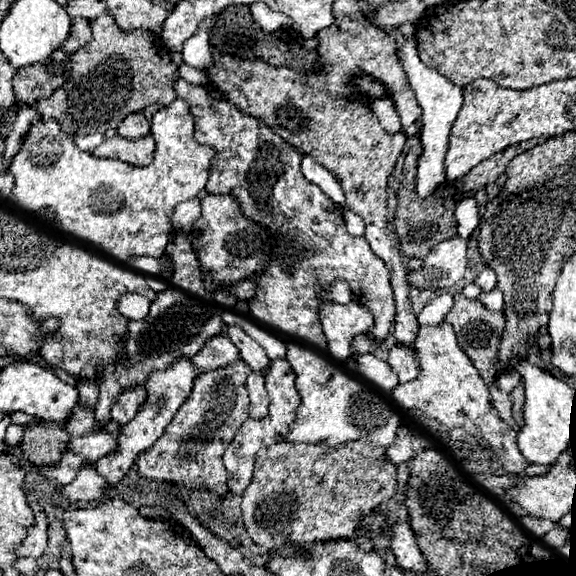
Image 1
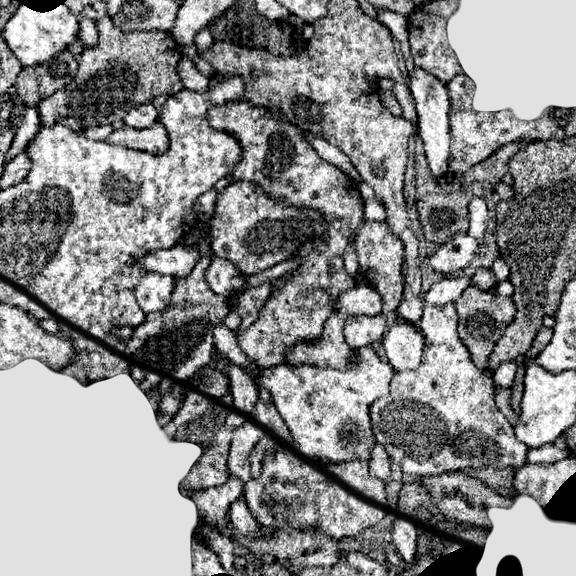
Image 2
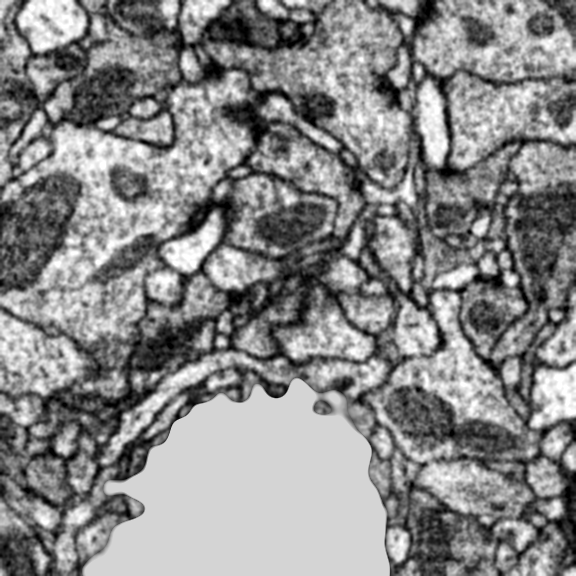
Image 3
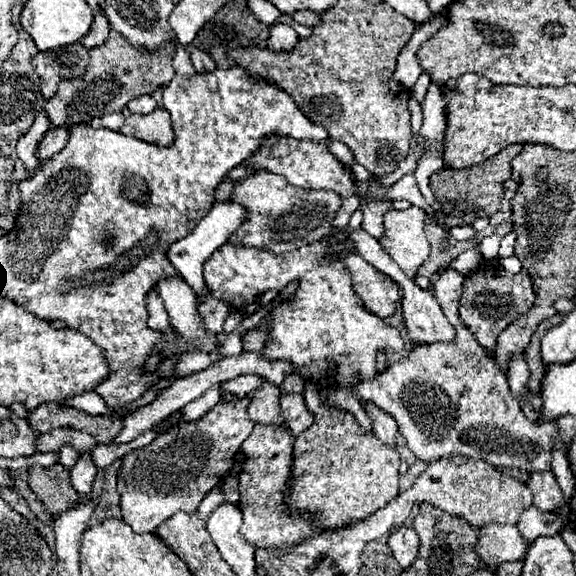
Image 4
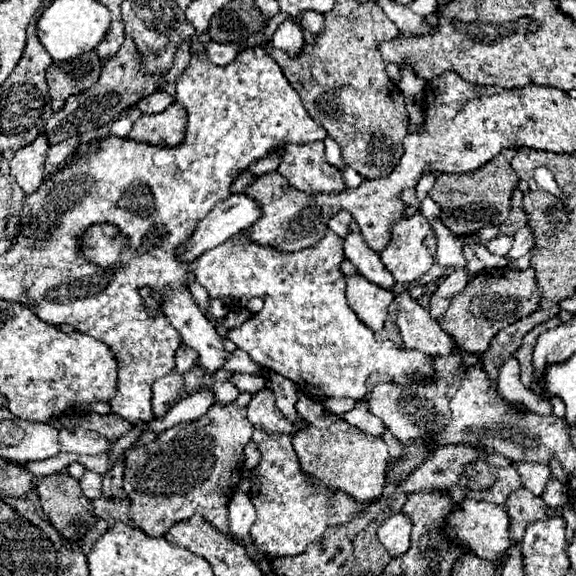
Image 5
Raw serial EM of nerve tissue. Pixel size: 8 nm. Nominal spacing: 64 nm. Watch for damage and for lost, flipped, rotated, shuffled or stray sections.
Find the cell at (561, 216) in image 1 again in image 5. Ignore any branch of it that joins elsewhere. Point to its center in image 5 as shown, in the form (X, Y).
(574, 233)

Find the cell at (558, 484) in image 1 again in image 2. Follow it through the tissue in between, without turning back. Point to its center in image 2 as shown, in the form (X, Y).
(544, 486)

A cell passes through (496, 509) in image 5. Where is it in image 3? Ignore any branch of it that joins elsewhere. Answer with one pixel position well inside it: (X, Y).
(522, 535)

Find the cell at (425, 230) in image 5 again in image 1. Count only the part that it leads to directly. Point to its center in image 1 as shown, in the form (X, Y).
(265, 174)

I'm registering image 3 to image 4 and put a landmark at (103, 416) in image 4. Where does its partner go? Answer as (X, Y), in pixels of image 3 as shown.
(105, 416)

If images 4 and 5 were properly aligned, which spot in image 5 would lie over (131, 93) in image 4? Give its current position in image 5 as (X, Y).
(142, 93)

